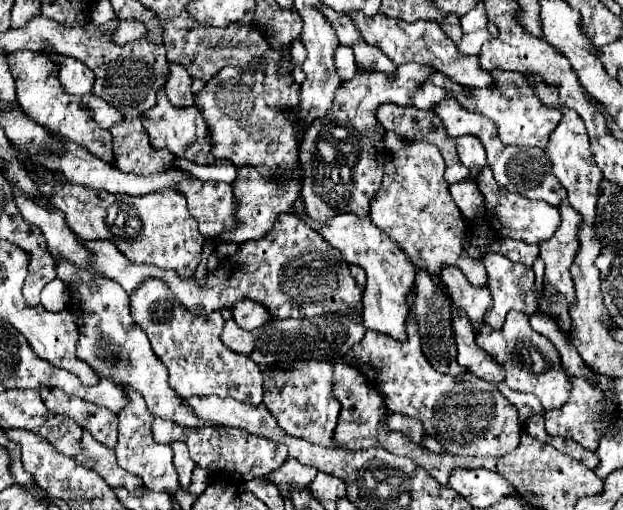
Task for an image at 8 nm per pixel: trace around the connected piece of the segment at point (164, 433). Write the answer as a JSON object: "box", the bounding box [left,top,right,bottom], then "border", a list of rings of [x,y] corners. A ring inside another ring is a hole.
{"box":[152,418,288,482],"border":[[[156,418],[152,424],[152,434],[154,434],[154,440],[162,442],[162,444],[170,444],[176,440],[186,442],[190,456],[198,466],[202,466],[204,470],[208,470],[216,476],[228,476],[228,478],[240,480],[240,482],[248,482],[252,478],[264,478],[270,472],[274,472],[276,468],[280,468],[288,458],[284,444],[248,434],[244,430],[228,428],[228,426],[194,426],[194,428],[188,428],[188,426],[172,424],[172,420]]]}

